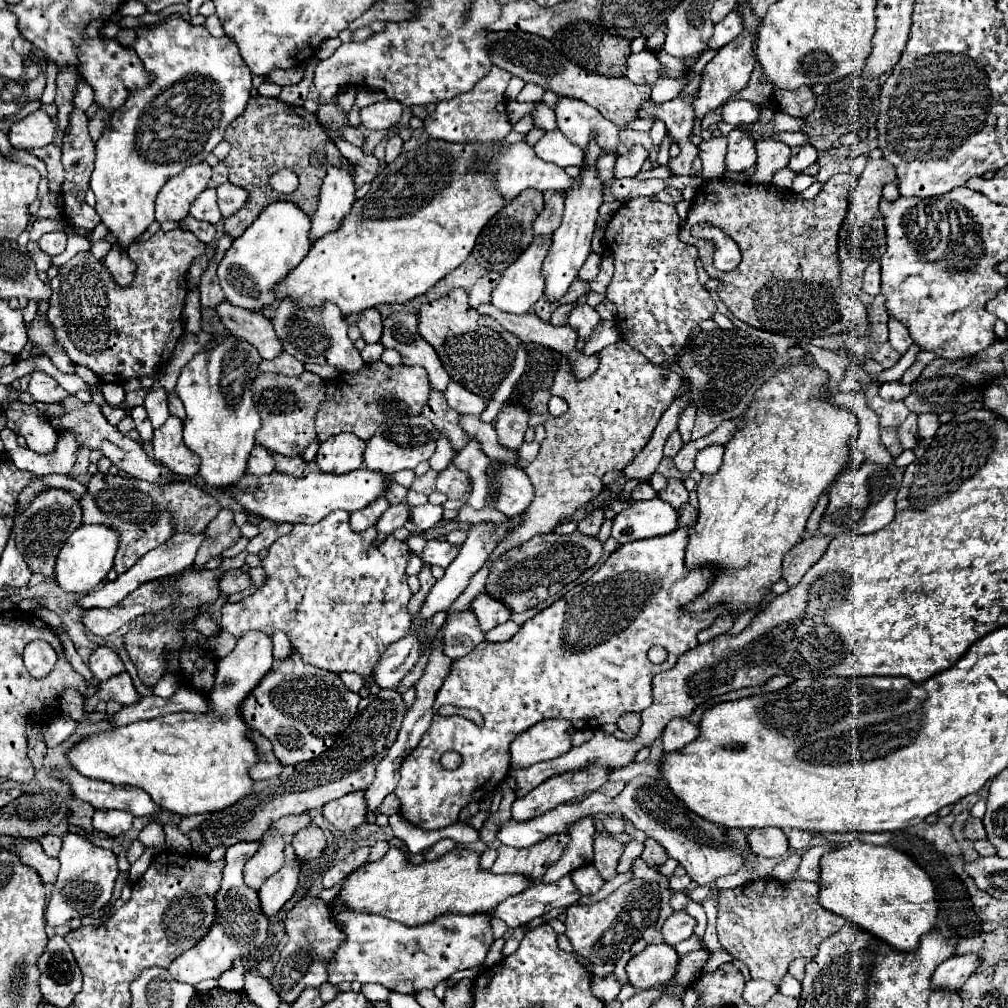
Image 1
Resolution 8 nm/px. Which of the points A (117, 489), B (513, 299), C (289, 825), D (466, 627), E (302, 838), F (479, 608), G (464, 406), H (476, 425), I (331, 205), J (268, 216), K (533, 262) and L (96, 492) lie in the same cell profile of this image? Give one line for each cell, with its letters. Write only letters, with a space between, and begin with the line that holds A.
A L
B K
C
D
E
F
G
H
I
J

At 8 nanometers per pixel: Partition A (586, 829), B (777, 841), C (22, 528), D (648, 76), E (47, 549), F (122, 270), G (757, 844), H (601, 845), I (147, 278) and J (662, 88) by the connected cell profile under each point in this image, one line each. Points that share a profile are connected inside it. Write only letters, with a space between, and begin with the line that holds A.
A
B G
C E
D
F
H
I
J

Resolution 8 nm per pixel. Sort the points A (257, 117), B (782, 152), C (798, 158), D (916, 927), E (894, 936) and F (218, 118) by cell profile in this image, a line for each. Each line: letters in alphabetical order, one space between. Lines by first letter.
A
B
C
D E
F

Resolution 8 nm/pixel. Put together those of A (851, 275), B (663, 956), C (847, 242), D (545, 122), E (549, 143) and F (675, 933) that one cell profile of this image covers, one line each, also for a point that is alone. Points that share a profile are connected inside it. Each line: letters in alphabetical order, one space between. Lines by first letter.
A C
B
D
E
F

